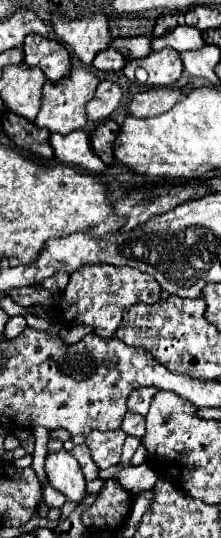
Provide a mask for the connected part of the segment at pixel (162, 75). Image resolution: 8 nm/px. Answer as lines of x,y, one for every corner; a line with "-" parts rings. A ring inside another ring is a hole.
163,49
159,53
151,53
145,59
133,59
125,65
123,73
133,81
135,79
135,69
145,67
149,73
147,85
149,87
171,87
183,73
183,63
181,57
175,49

